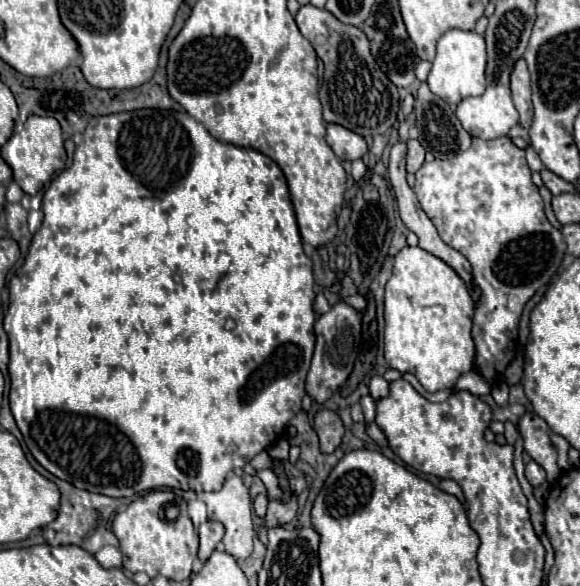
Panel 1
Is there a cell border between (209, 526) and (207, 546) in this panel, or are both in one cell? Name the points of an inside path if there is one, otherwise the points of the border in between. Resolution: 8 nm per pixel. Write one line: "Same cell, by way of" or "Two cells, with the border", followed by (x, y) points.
Same cell, by way of (205, 535)

